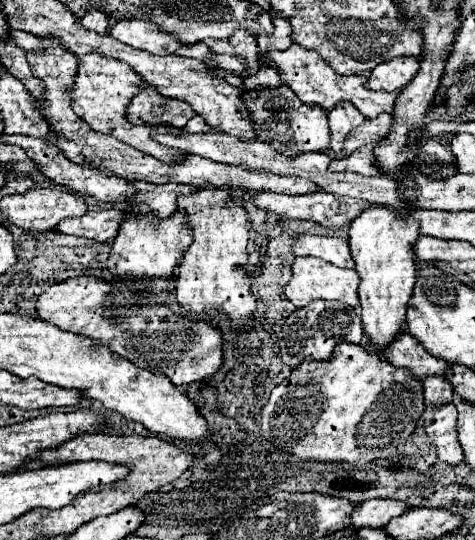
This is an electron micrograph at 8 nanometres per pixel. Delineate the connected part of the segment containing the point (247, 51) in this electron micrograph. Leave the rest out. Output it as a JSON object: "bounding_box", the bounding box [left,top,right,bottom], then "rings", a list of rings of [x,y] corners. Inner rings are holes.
{"bounding_box":[211,31,259,81],"rings":[[[235,31],[231,35],[231,39],[223,39],[223,41],[213,41],[211,49],[215,53],[227,53],[227,55],[237,55],[241,59],[245,59],[247,63],[247,71],[243,75],[239,75],[243,81],[249,77],[255,77],[259,73],[259,65],[257,65],[257,39],[245,31]]]}

